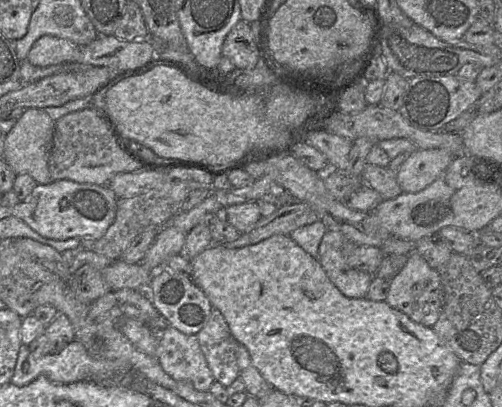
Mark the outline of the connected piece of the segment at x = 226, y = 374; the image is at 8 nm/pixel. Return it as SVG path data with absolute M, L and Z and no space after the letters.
M212 308L207 324L197 333L200 348L216 381L229 386L238 376L238 342L218 309Z

